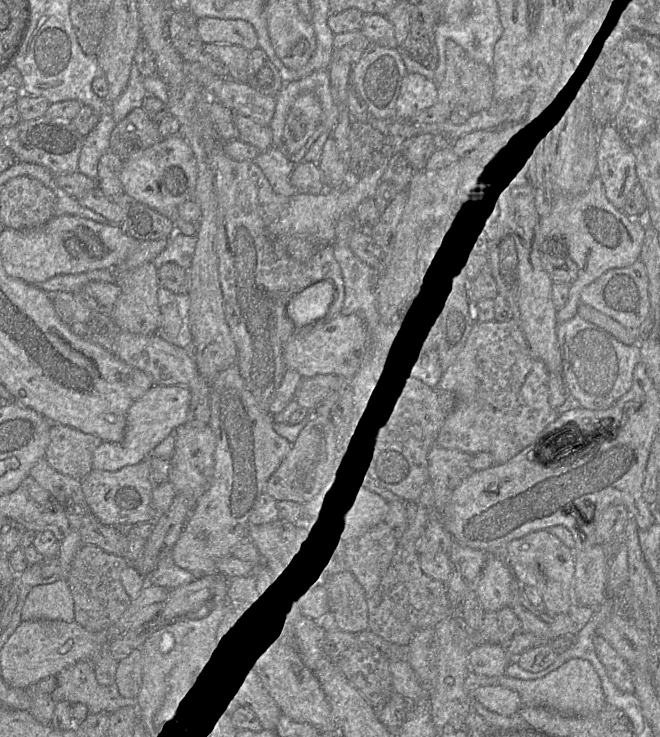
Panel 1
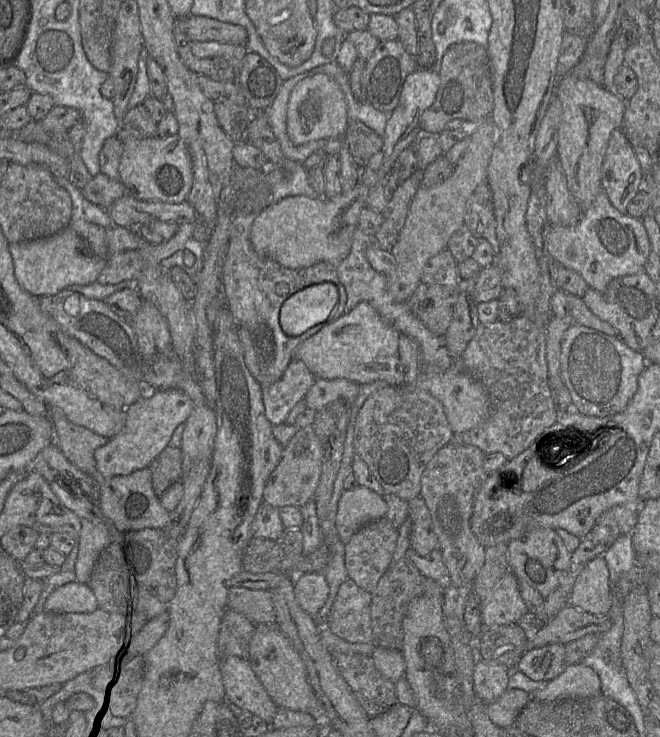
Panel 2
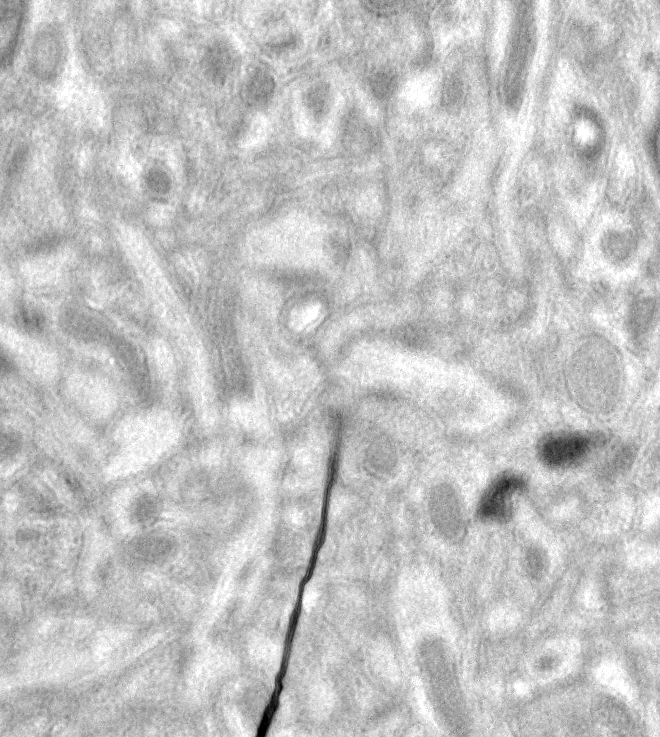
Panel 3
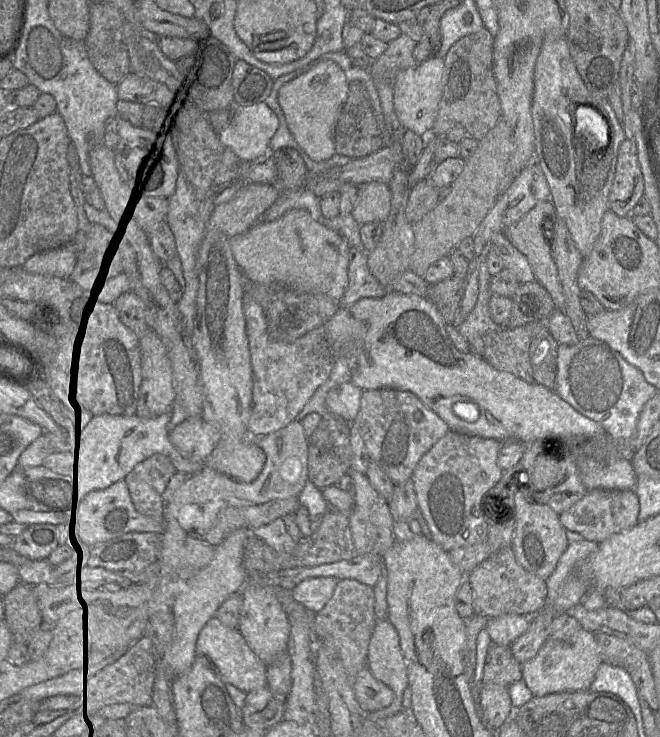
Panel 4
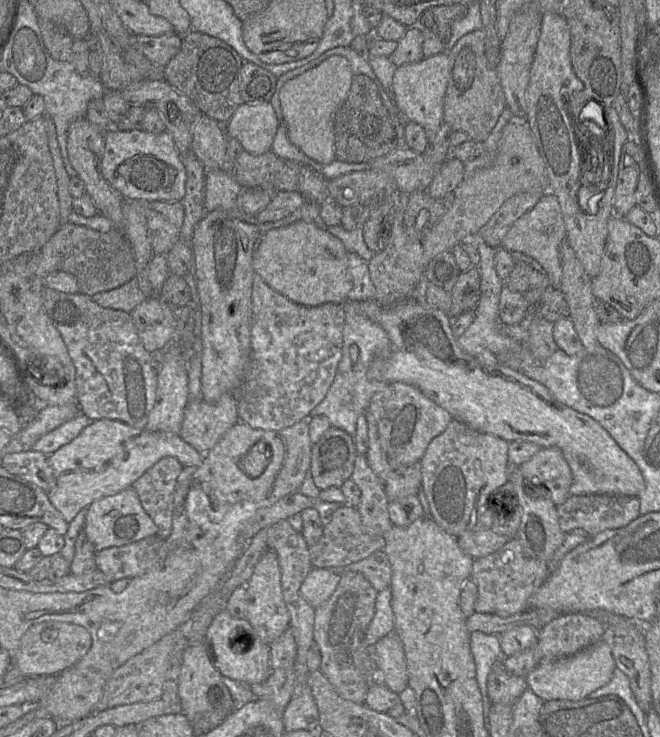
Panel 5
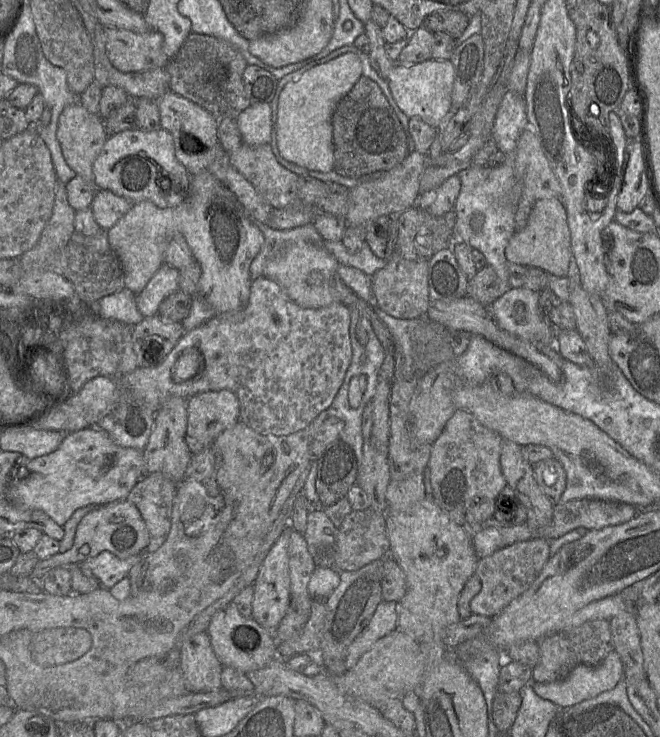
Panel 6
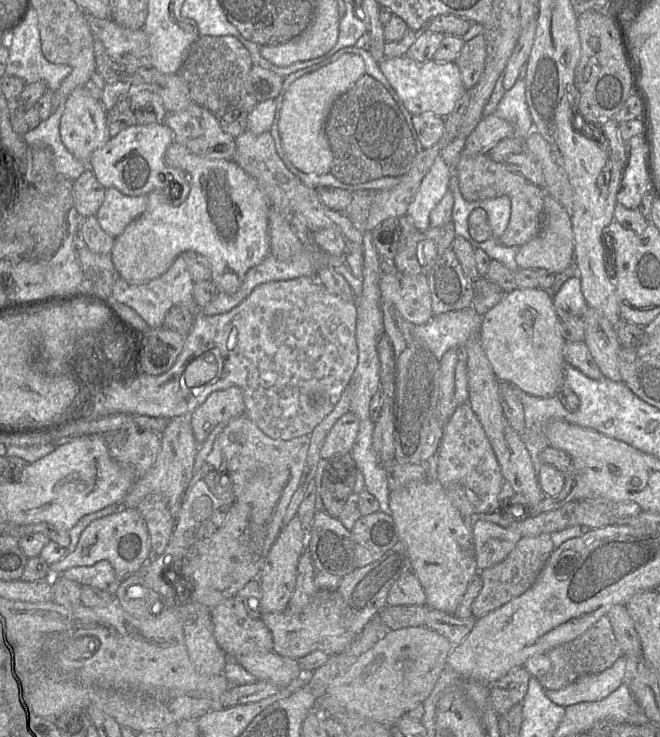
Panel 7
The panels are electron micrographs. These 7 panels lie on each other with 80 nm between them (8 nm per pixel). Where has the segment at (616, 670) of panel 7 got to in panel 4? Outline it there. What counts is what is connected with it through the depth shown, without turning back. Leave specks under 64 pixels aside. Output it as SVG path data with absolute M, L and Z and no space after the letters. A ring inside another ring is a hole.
M580 629L569 640L549 637L537 655L521 665L521 672L533 696L544 696L550 693L589 689L601 663L594 633Z

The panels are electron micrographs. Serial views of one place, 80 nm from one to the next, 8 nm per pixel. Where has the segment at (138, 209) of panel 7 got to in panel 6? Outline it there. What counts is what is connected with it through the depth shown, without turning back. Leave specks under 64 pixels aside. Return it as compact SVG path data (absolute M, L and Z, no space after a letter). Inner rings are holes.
M98 189L91 205L91 210L99 226L108 231L130 211L133 203L110 190Z

